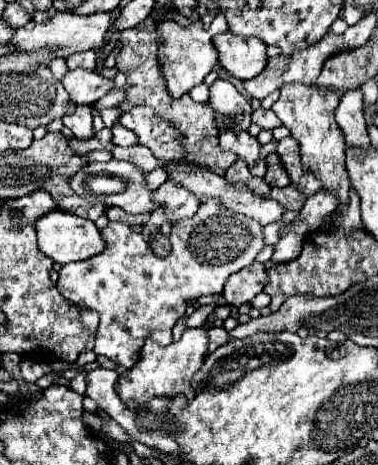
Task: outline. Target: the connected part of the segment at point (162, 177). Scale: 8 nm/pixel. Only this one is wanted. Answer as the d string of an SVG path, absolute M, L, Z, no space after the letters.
M157 168L153 172L147 172L147 182L149 182L149 188L151 190L155 190L157 186L161 186L165 180L167 180L167 174L165 174L163 168Z

